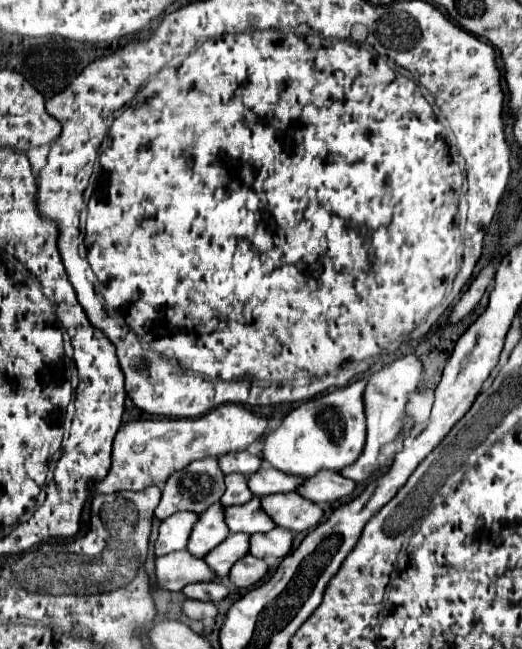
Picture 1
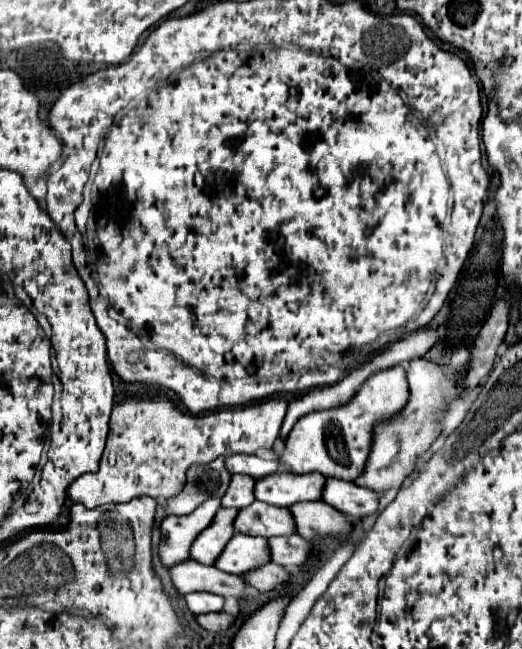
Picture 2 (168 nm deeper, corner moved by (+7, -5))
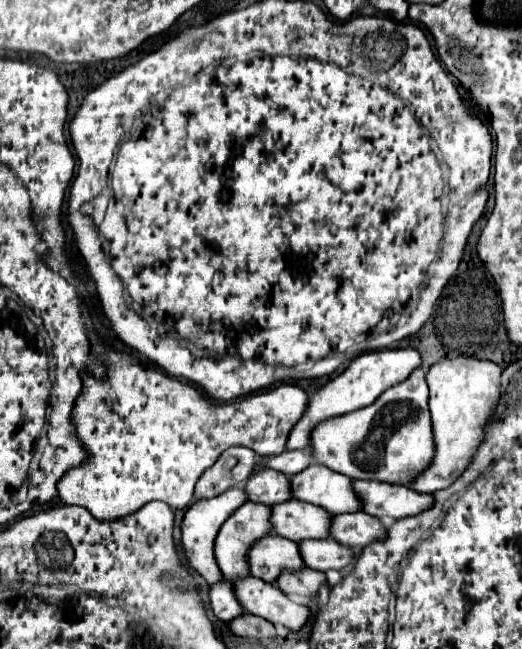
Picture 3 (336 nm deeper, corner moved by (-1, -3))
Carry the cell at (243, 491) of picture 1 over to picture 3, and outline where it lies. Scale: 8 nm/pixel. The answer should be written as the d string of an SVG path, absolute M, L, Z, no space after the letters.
M274 470L254 472L248 478L244 492L246 492L250 502L260 502L260 504L266 504L266 506L280 504L280 502L286 502L286 500L292 498L290 480L284 474L274 472Z

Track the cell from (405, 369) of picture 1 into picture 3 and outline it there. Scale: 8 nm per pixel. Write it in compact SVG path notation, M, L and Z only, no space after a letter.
M458 356L454 360L440 360L430 366L426 382L430 388L430 416L434 434L434 456L428 468L408 484L416 492L434 492L450 486L472 460L482 440L482 428L500 396L502 368L490 360Z

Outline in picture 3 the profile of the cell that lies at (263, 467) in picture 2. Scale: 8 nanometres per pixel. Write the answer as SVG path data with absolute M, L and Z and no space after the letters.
M284 450L280 456L270 456L270 458L264 458L264 466L266 468L272 468L276 472L284 472L284 476L292 476L304 468L308 468L308 464L312 464L314 458L312 454L308 452L302 452L302 450Z

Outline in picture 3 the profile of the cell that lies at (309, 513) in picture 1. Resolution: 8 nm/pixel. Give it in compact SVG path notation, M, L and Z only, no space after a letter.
M366 512L336 514L332 516L330 522L330 536L344 546L352 546L352 544L366 546L372 540L380 540L384 532L386 528L380 524L380 520Z

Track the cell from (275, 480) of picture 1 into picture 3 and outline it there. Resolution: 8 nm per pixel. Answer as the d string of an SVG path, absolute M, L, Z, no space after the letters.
M318 462L290 478L292 498L328 510L330 514L358 512L360 502L352 492L352 480Z

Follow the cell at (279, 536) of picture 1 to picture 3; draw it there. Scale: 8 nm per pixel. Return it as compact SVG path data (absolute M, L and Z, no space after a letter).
M324 538L324 540L302 540L298 542L300 546L300 556L304 560L304 566L312 568L312 570L340 570L344 568L350 558L352 552L348 546L342 546L340 542L332 540L332 538Z

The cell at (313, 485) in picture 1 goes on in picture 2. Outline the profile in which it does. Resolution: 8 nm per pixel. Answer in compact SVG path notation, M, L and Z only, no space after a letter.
M328 478L324 486L324 502L334 506L336 510L342 510L354 520L360 520L364 516L370 516L378 512L380 494L362 486L356 486L354 482Z

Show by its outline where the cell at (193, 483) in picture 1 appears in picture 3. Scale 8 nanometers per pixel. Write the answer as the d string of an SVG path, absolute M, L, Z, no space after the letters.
M242 446L228 448L218 458L218 462L200 476L194 488L194 498L196 500L214 498L232 486L244 484L254 464L256 464L256 454L252 450L242 448Z

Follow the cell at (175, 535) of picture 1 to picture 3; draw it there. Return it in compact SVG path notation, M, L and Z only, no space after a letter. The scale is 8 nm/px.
M230 488L228 492L216 496L216 498L210 498L210 500L198 500L196 504L192 504L184 518L182 518L182 552L190 564L192 570L196 570L208 584L216 584L222 580L222 572L214 560L214 538L220 530L220 526L224 524L224 520L236 510L240 508L242 504L246 502L246 496L244 496L244 490L242 488Z

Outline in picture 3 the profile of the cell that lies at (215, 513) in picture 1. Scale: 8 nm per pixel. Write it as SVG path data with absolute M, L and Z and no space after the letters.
M246 502L242 504L220 528L216 542L214 542L214 558L218 562L218 568L222 570L222 574L230 580L230 578L242 578L248 576L248 562L246 562L246 554L248 548L252 546L252 542L256 542L258 538L270 534L270 506L264 504L256 504L256 502Z

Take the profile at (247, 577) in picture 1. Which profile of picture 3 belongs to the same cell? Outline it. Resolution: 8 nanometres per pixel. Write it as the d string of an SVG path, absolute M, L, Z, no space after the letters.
M300 568L300 570L286 570L276 578L276 586L284 594L300 594L300 596L314 596L324 582L324 574L312 568Z

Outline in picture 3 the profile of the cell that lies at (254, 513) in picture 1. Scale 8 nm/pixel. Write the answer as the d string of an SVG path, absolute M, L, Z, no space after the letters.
M286 500L284 504L270 506L270 526L272 532L288 540L304 538L328 538L332 514L314 504L304 504L300 500Z

